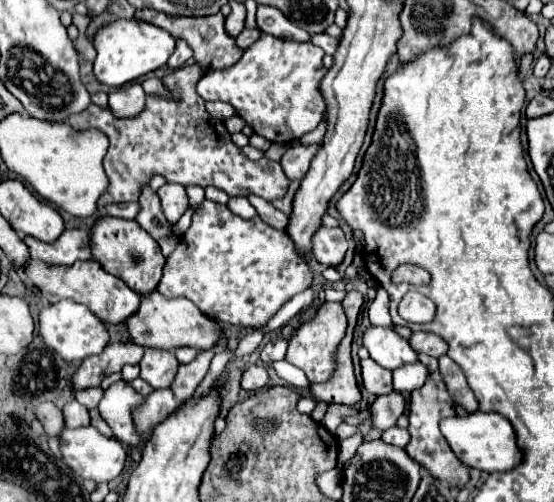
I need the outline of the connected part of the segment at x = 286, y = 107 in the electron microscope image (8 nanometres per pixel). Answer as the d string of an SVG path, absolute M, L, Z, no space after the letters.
M261 33L257 43L245 49L235 65L209 71L197 83L197 93L201 93L205 101L231 103L237 109L237 115L267 141L293 143L323 121L325 103L319 93L319 81L327 73L321 61L323 55L323 49L313 43L281 41Z

